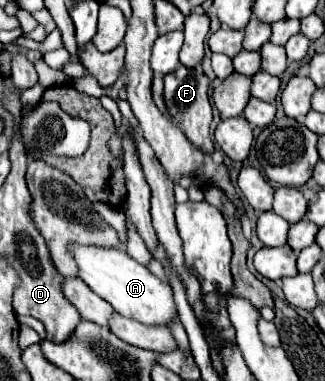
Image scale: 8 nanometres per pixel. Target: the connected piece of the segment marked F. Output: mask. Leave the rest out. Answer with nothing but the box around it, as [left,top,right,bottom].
[164,66,214,154]

